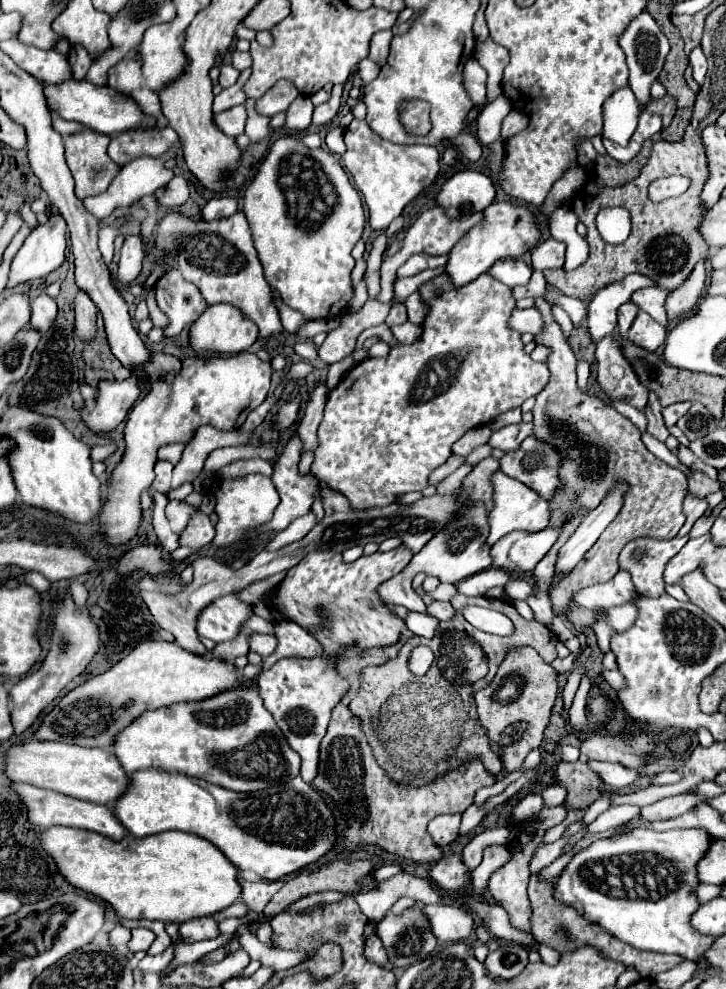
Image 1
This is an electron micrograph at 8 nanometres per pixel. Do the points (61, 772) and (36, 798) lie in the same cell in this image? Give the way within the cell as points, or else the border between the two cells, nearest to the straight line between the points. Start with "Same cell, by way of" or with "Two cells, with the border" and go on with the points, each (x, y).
Two cells, with the border (10, 782), (26, 783), (41, 789), (56, 791), (75, 799), (82, 799), (83, 801), (90, 801), (91, 803), (101, 805), (111, 805)

